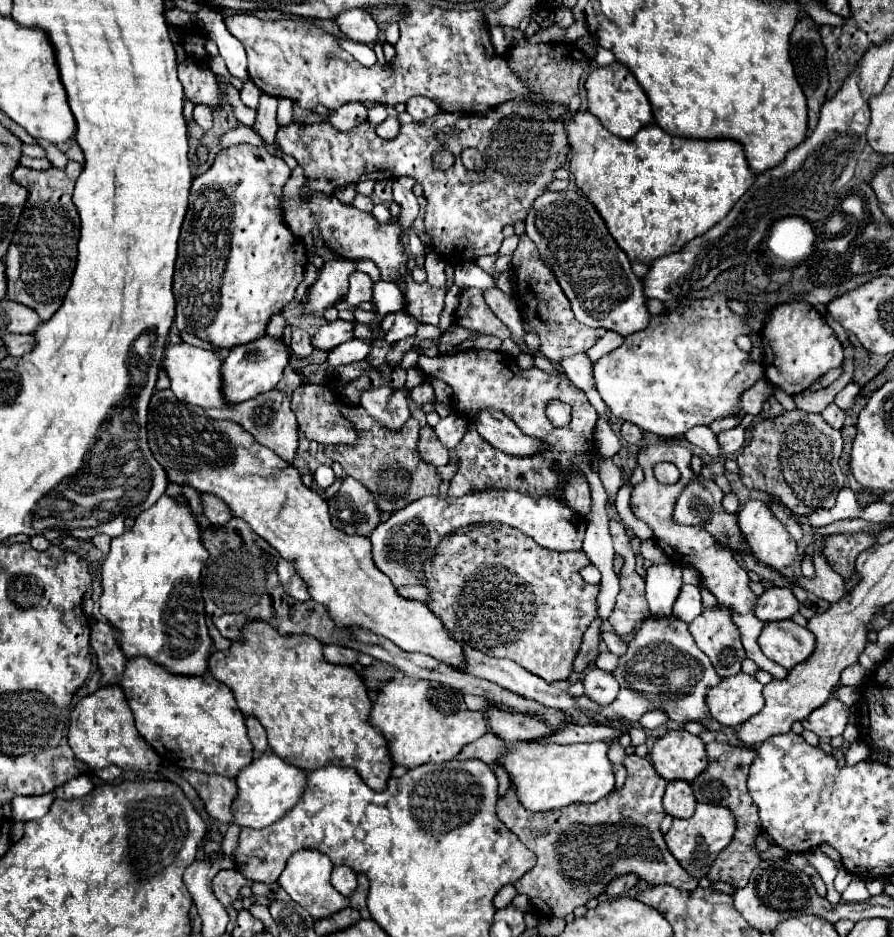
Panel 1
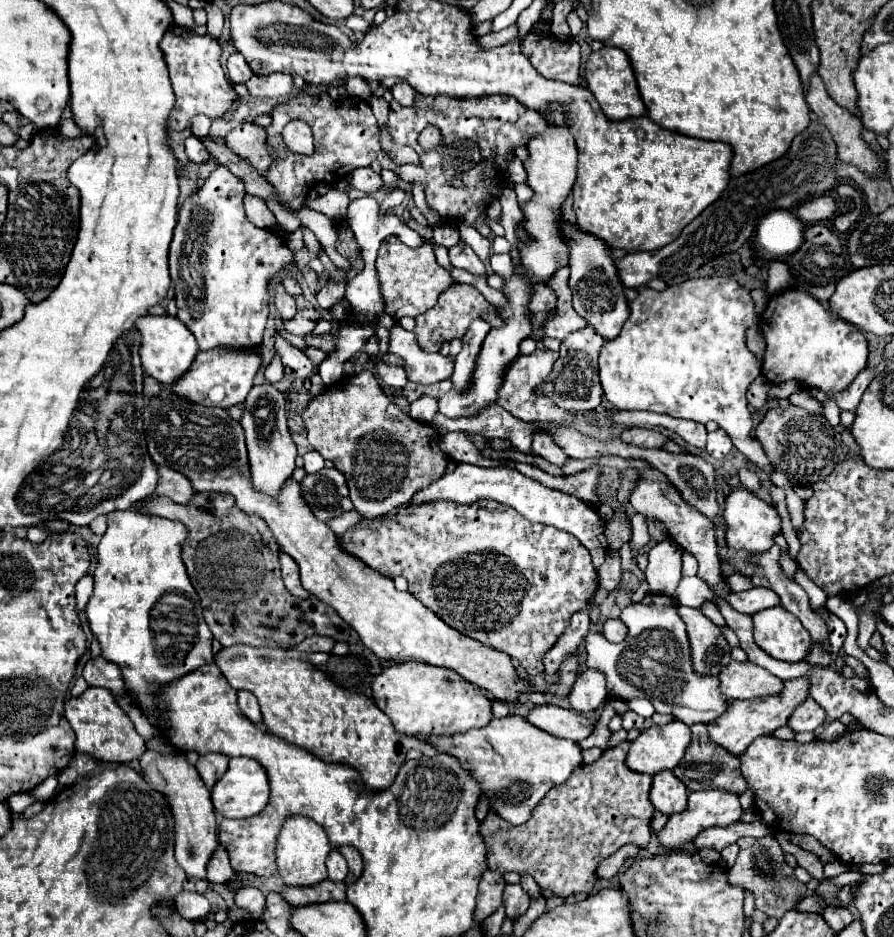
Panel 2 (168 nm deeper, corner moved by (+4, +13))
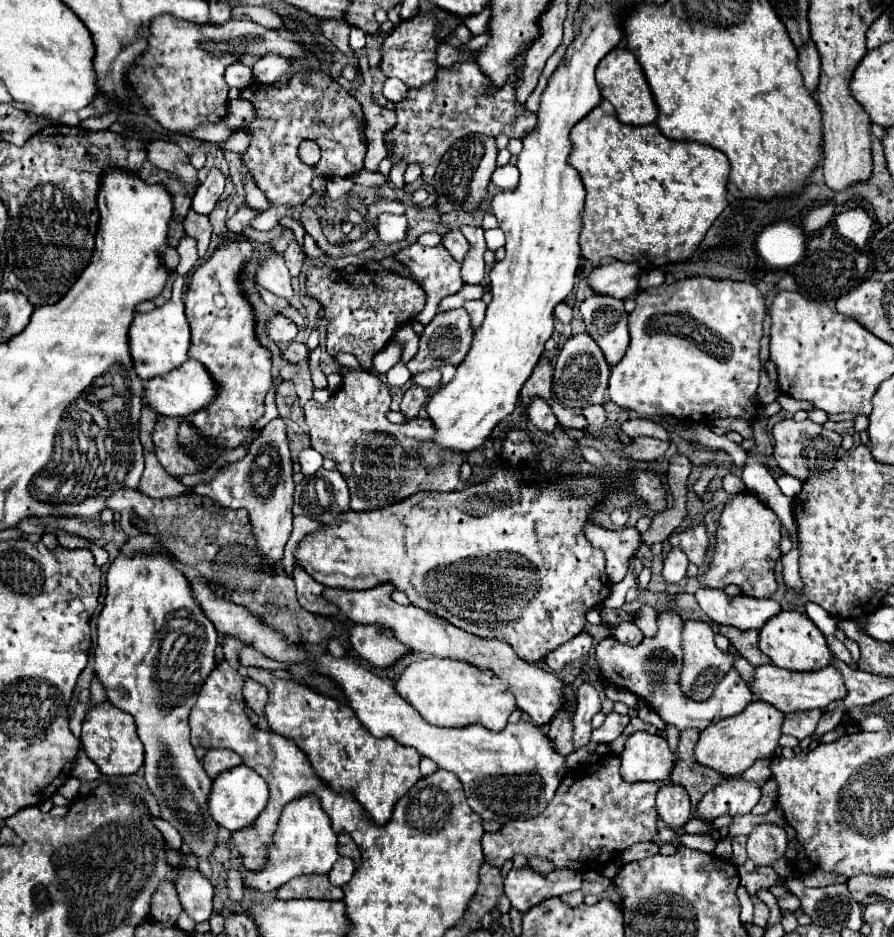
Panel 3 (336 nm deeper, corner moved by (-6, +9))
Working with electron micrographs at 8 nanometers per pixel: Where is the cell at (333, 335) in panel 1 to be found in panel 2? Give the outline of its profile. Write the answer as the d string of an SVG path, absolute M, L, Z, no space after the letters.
M315 308L301 310L301 312L297 312L297 316L293 320L289 320L285 324L285 330L291 332L291 334L295 334L295 336L305 338L305 336L313 334L317 322L319 322L319 310L315 310Z

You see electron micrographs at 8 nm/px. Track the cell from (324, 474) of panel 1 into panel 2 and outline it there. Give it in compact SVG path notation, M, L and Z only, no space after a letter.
M307 452L305 456L305 470L307 470L307 474L315 474L317 470L321 470L323 468L323 458L321 458L321 454L317 454L317 452Z

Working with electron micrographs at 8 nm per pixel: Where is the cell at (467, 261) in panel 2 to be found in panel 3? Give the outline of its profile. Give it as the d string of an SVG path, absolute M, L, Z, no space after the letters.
M453 228L453 230L449 230L445 236L443 236L443 246L451 252L451 256L455 258L455 260L459 260L459 262L463 262L463 256L467 254L467 250L469 250L469 244L467 244L467 240L465 240L465 236L461 234L461 230L459 228Z

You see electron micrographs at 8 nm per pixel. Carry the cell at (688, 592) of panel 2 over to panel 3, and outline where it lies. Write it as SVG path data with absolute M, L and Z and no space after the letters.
M699 588L695 592L695 598L701 606L701 610L717 624L735 626L739 630L759 630L771 616L781 612L781 606L771 600L757 600L747 598L743 594L739 596L727 596L723 590L709 590Z

